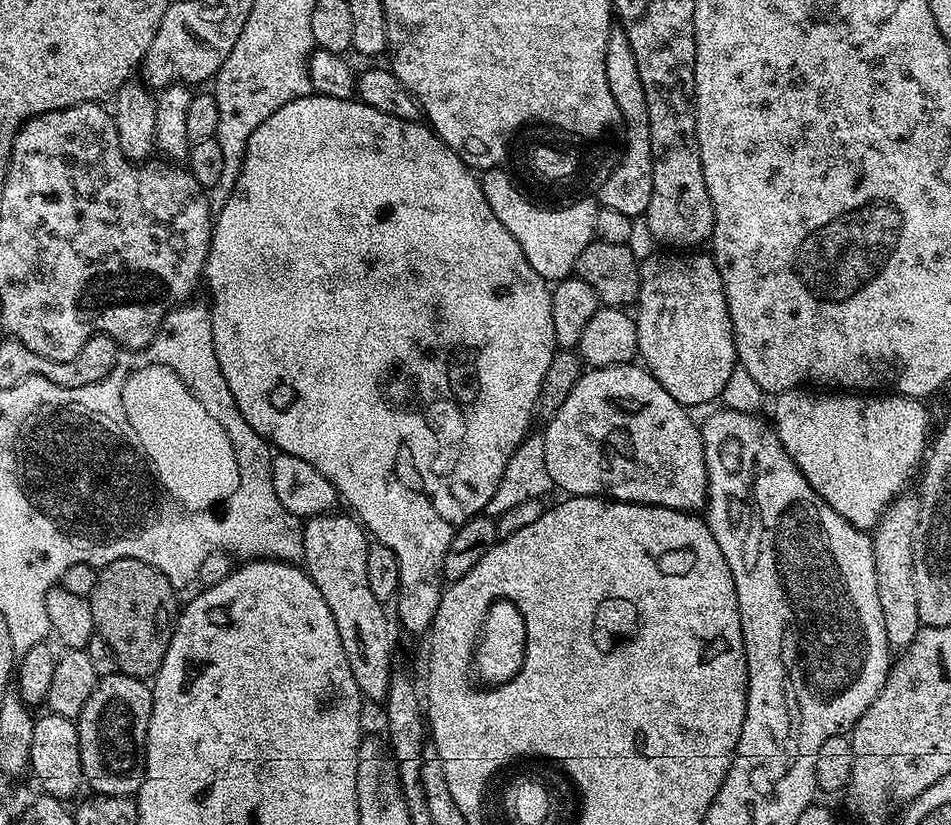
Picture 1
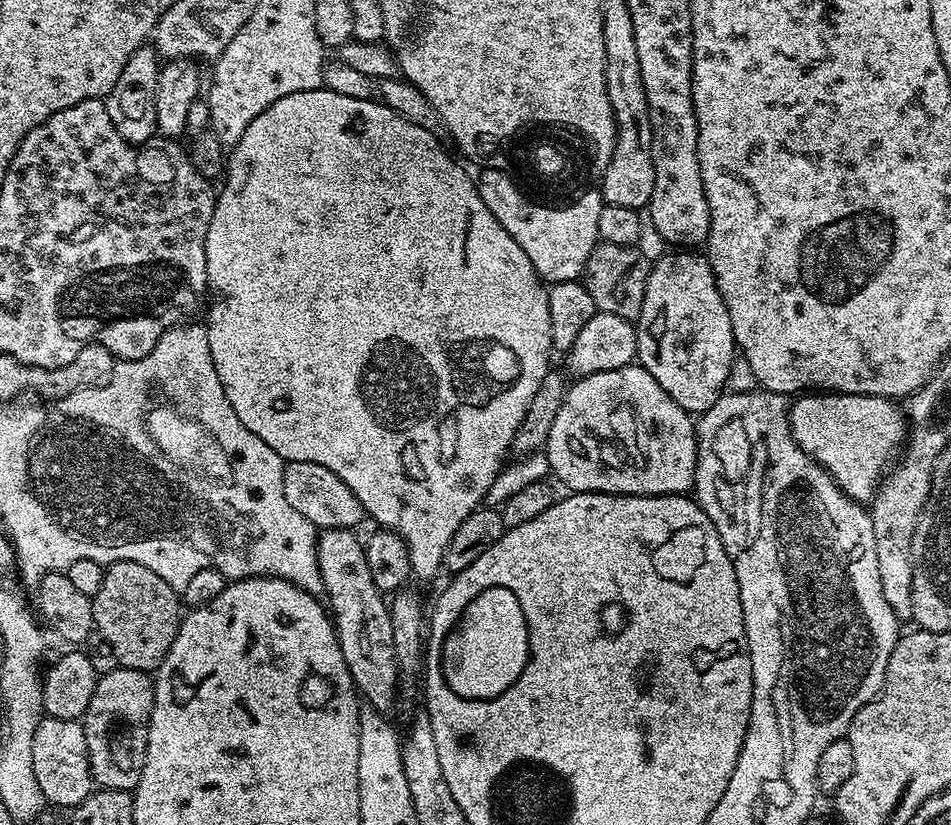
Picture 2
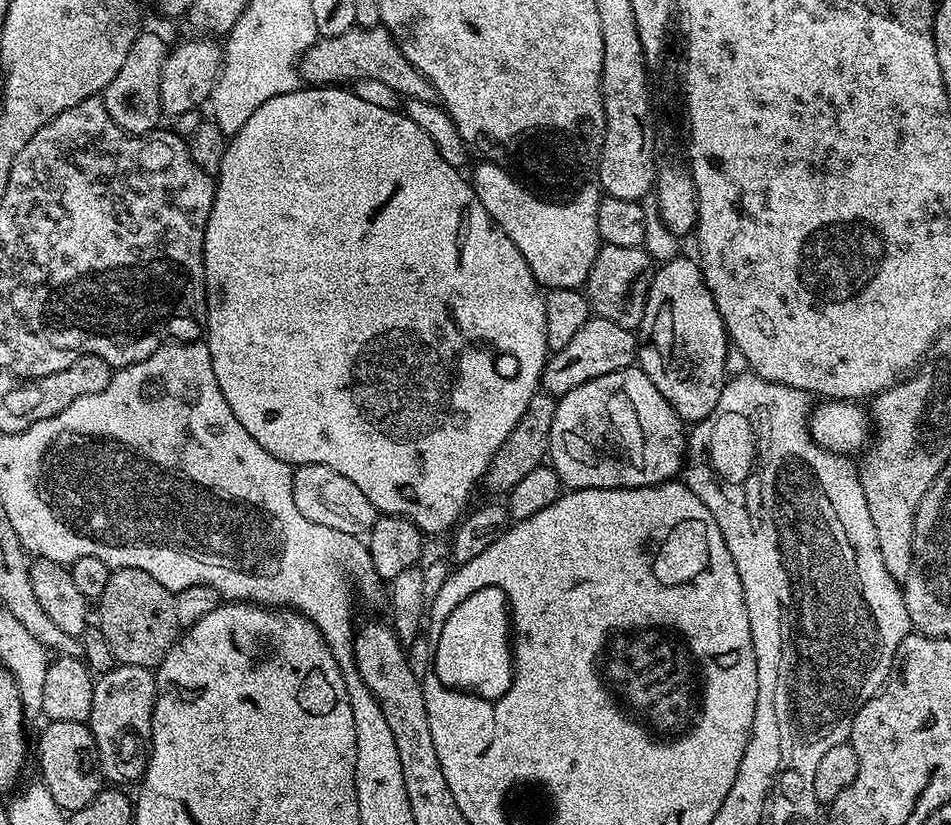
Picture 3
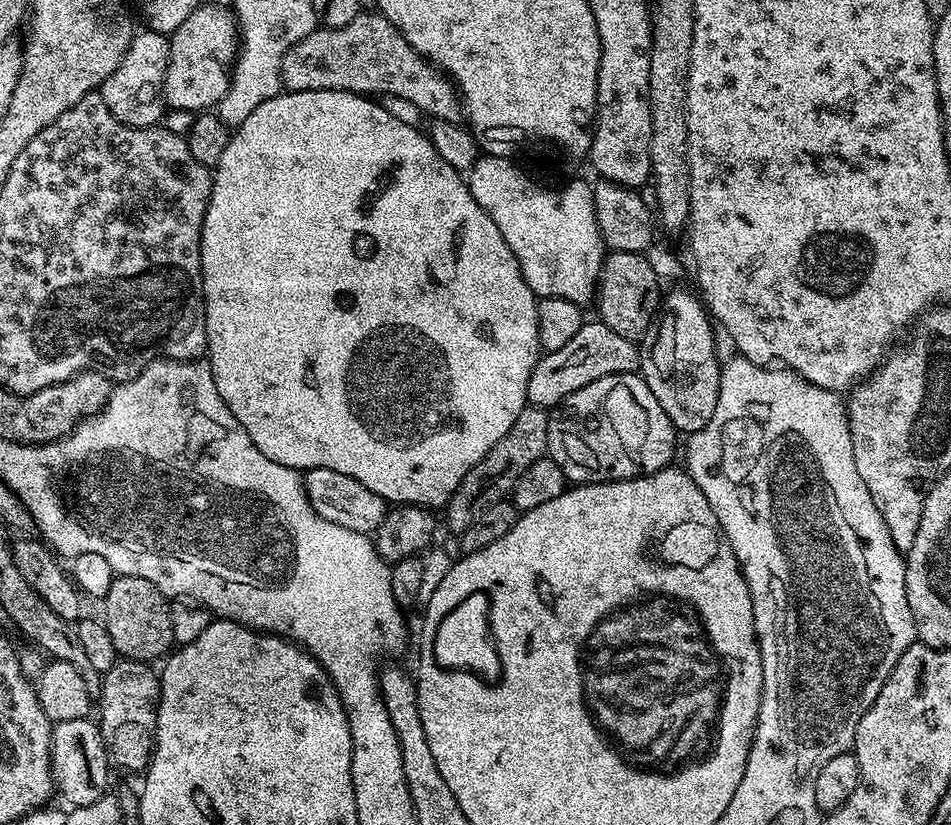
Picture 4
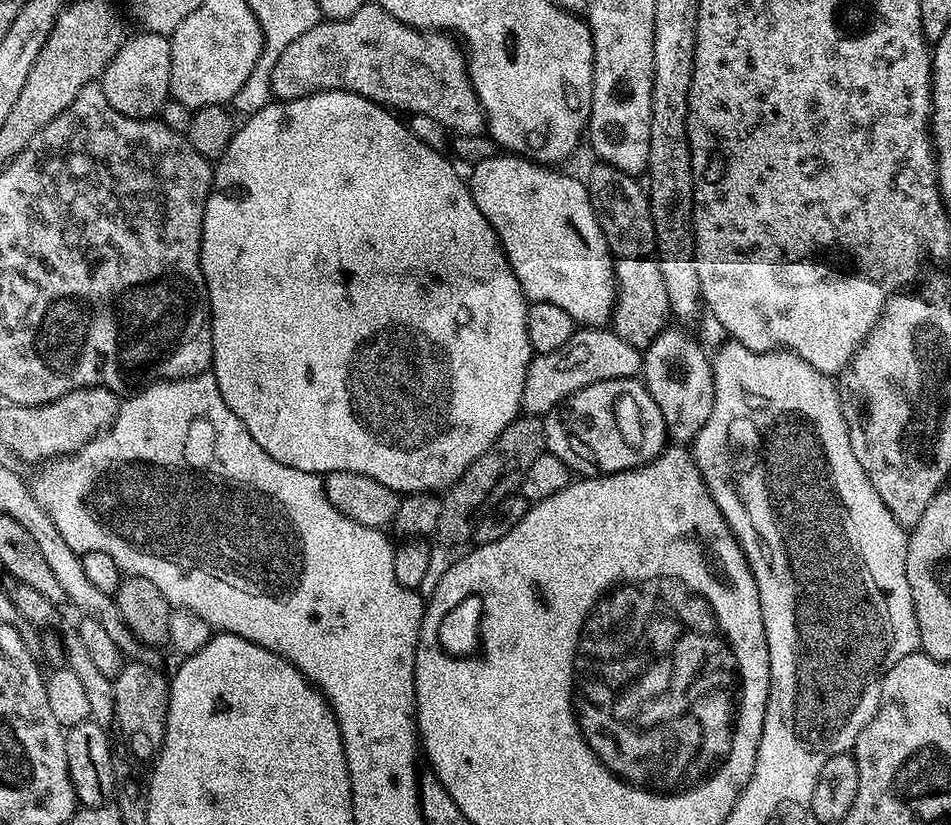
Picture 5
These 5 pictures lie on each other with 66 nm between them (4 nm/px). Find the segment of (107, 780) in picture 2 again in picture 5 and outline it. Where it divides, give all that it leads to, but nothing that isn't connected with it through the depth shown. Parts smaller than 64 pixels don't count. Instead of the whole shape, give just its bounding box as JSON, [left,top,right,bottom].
[112,662,170,761]

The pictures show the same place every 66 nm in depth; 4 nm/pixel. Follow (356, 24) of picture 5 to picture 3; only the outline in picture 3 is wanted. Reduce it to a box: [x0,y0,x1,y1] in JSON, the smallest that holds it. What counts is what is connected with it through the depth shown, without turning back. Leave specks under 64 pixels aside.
[299,26,437,99]

